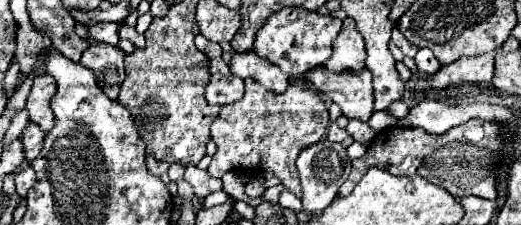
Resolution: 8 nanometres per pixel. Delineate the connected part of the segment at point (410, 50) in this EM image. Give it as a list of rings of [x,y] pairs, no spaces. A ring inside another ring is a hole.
[[[397,27],[393,29],[393,37],[391,37],[391,39],[393,39],[393,41],[395,41],[395,45],[403,51],[403,55],[405,55],[405,57],[415,57],[417,47],[415,47],[415,45],[411,45],[411,43],[409,43],[401,33],[399,33],[399,29],[397,29]]]

